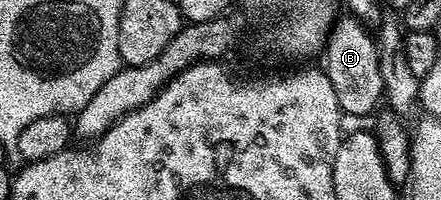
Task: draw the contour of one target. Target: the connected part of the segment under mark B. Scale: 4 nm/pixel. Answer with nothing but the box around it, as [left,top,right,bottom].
[323,16,385,118]

